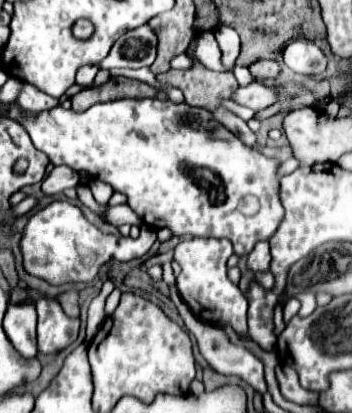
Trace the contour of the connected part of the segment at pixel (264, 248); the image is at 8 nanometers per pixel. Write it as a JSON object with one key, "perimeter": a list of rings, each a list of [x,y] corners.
{"perimeter":[[[262,241],[254,247],[254,251],[248,255],[246,267],[252,273],[266,273],[270,269],[270,249],[268,249],[268,241]]]}

